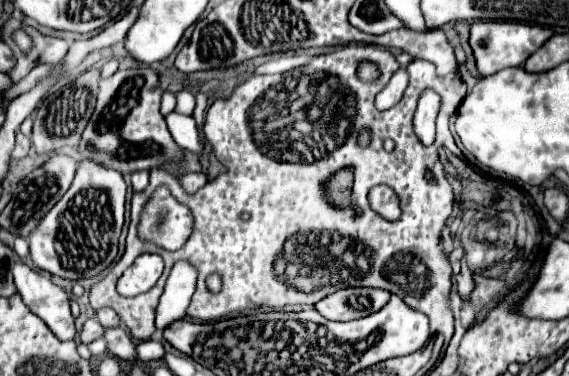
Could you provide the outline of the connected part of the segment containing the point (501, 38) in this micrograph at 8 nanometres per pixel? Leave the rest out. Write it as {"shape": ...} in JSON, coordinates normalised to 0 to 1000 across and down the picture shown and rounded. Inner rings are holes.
{"shape":[[[833,53],[826,64],[824,117],[830,120],[844,199],[865,199],[886,178],[917,173],[953,114],[970,98],[970,82],[946,66],[921,66],[900,56]]]}

